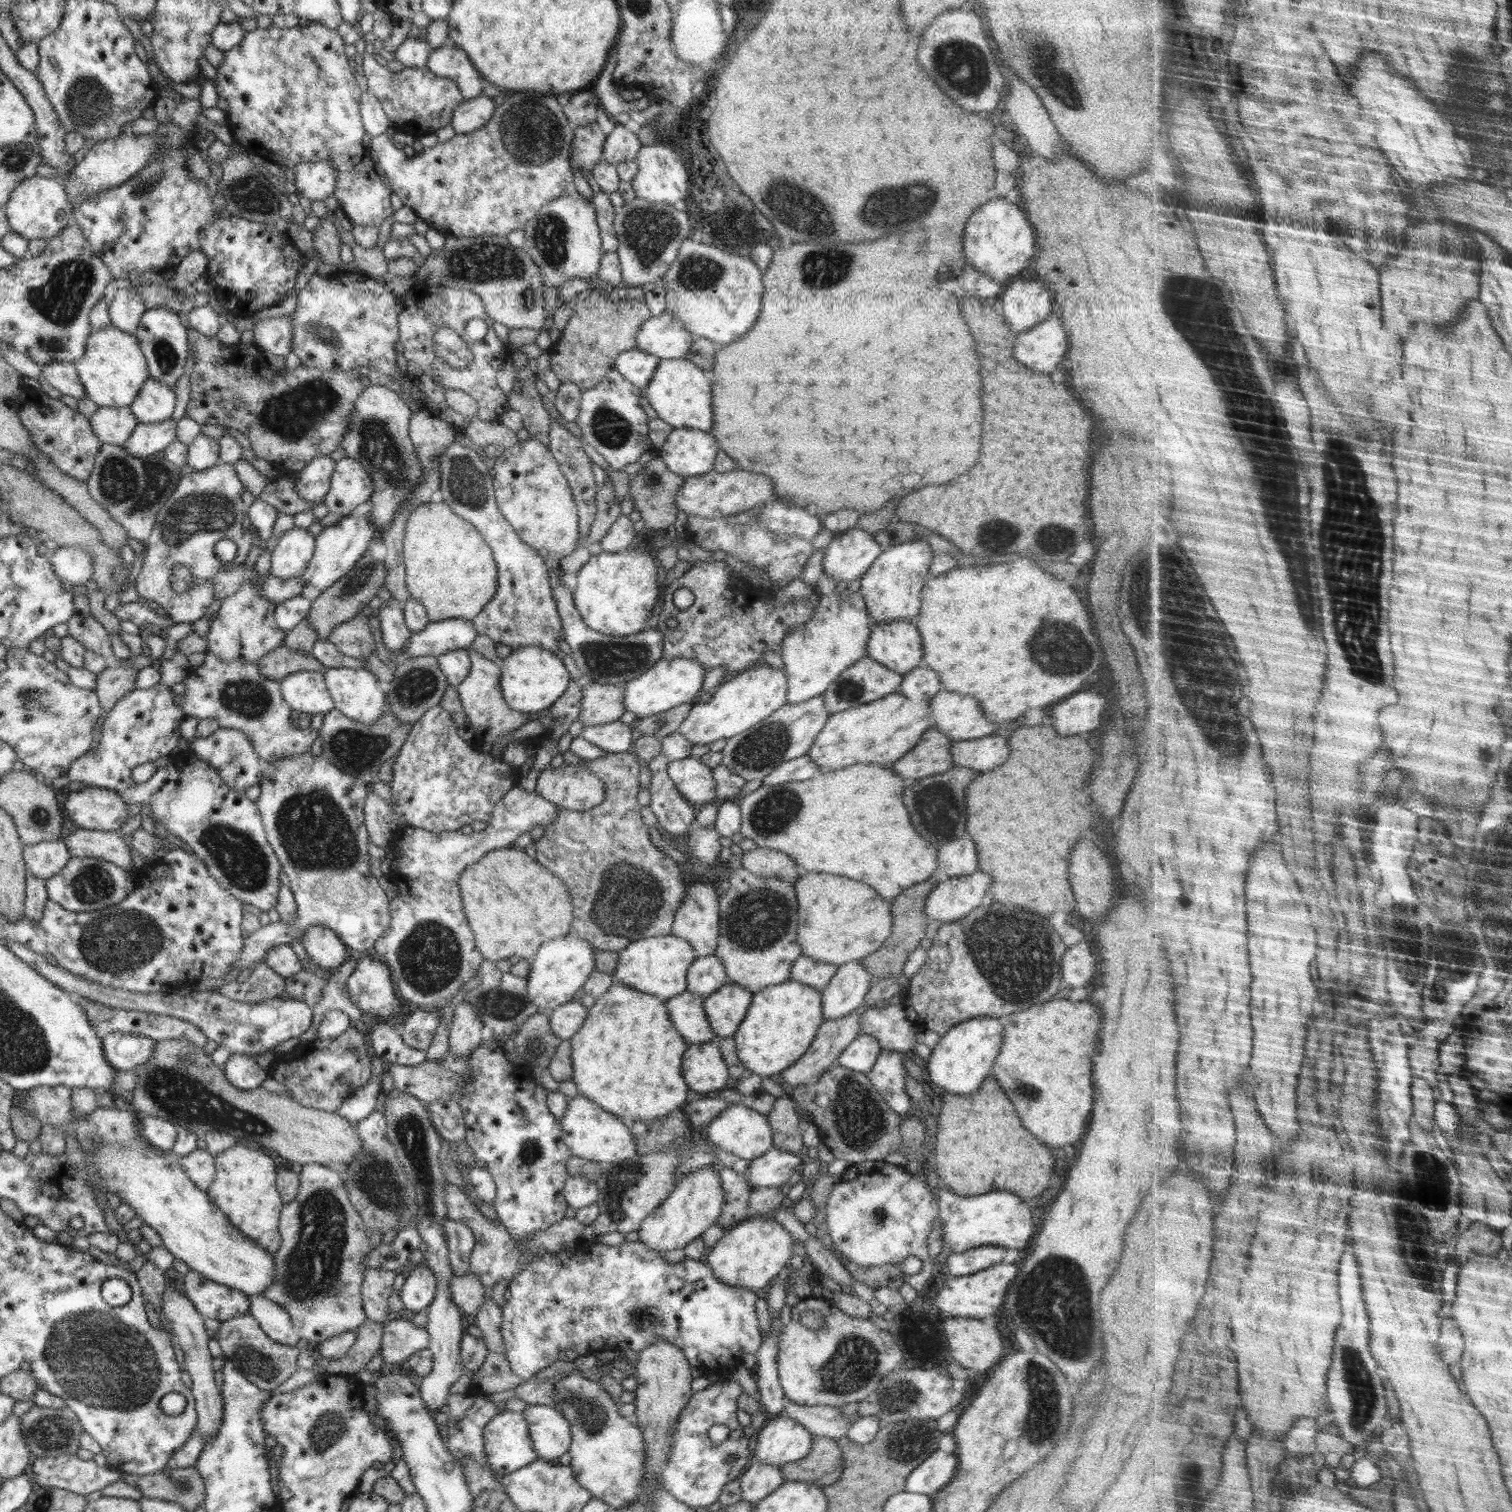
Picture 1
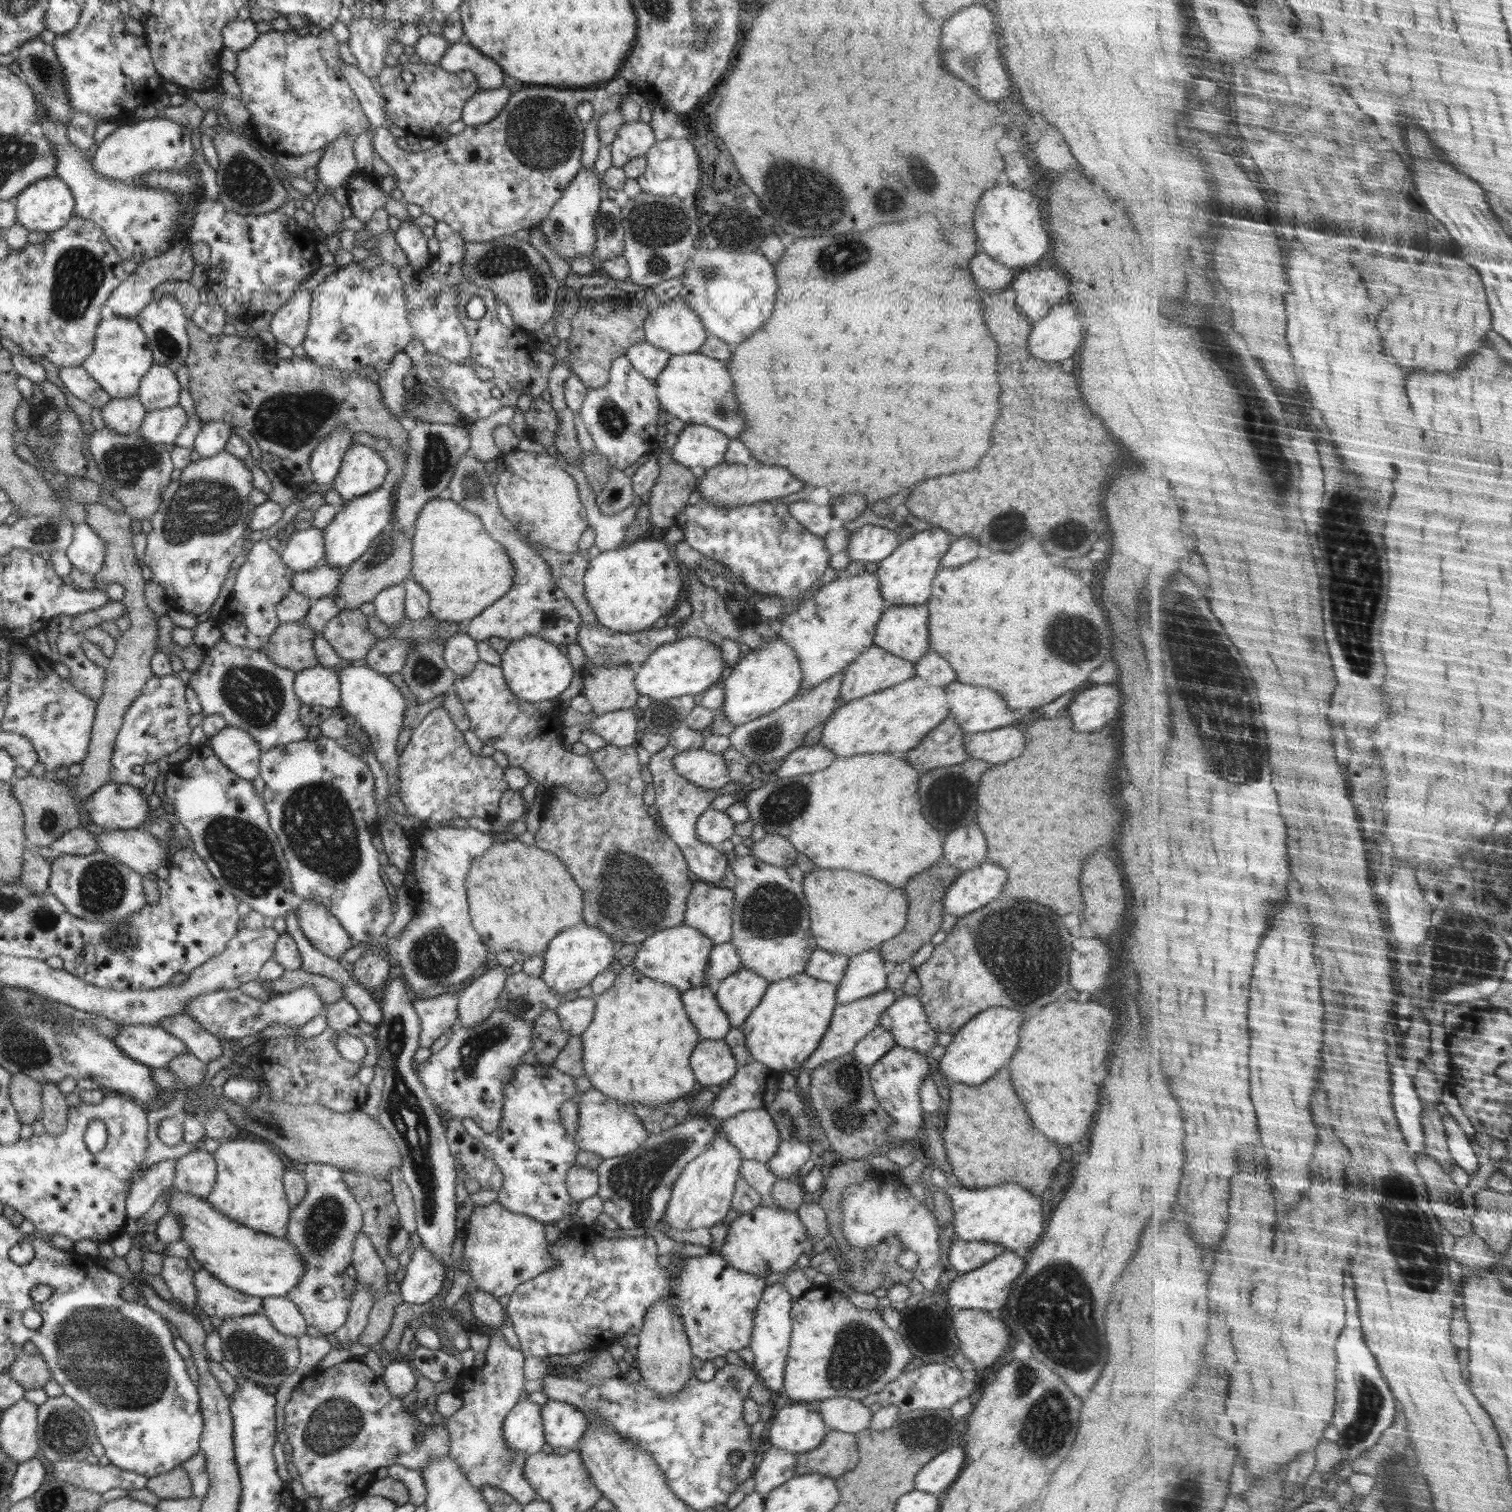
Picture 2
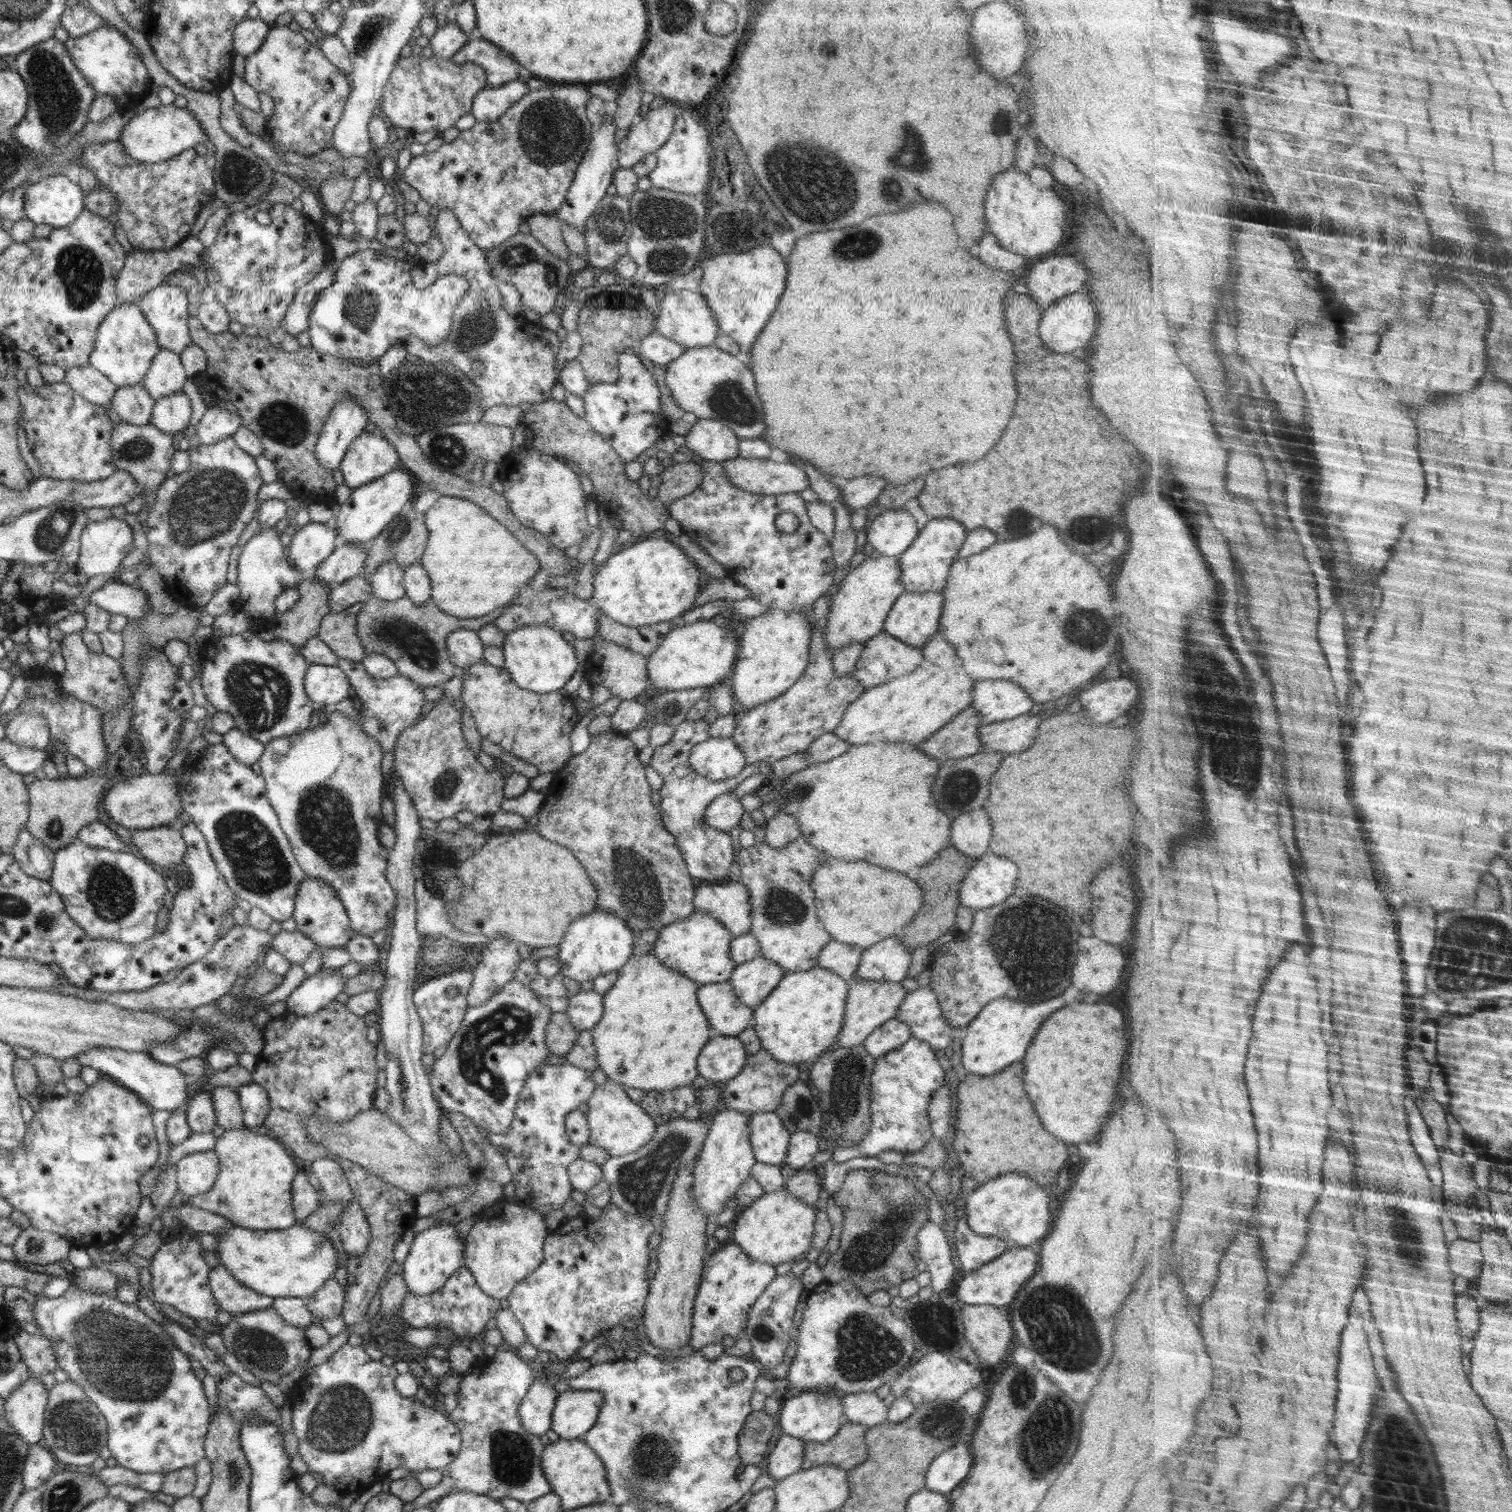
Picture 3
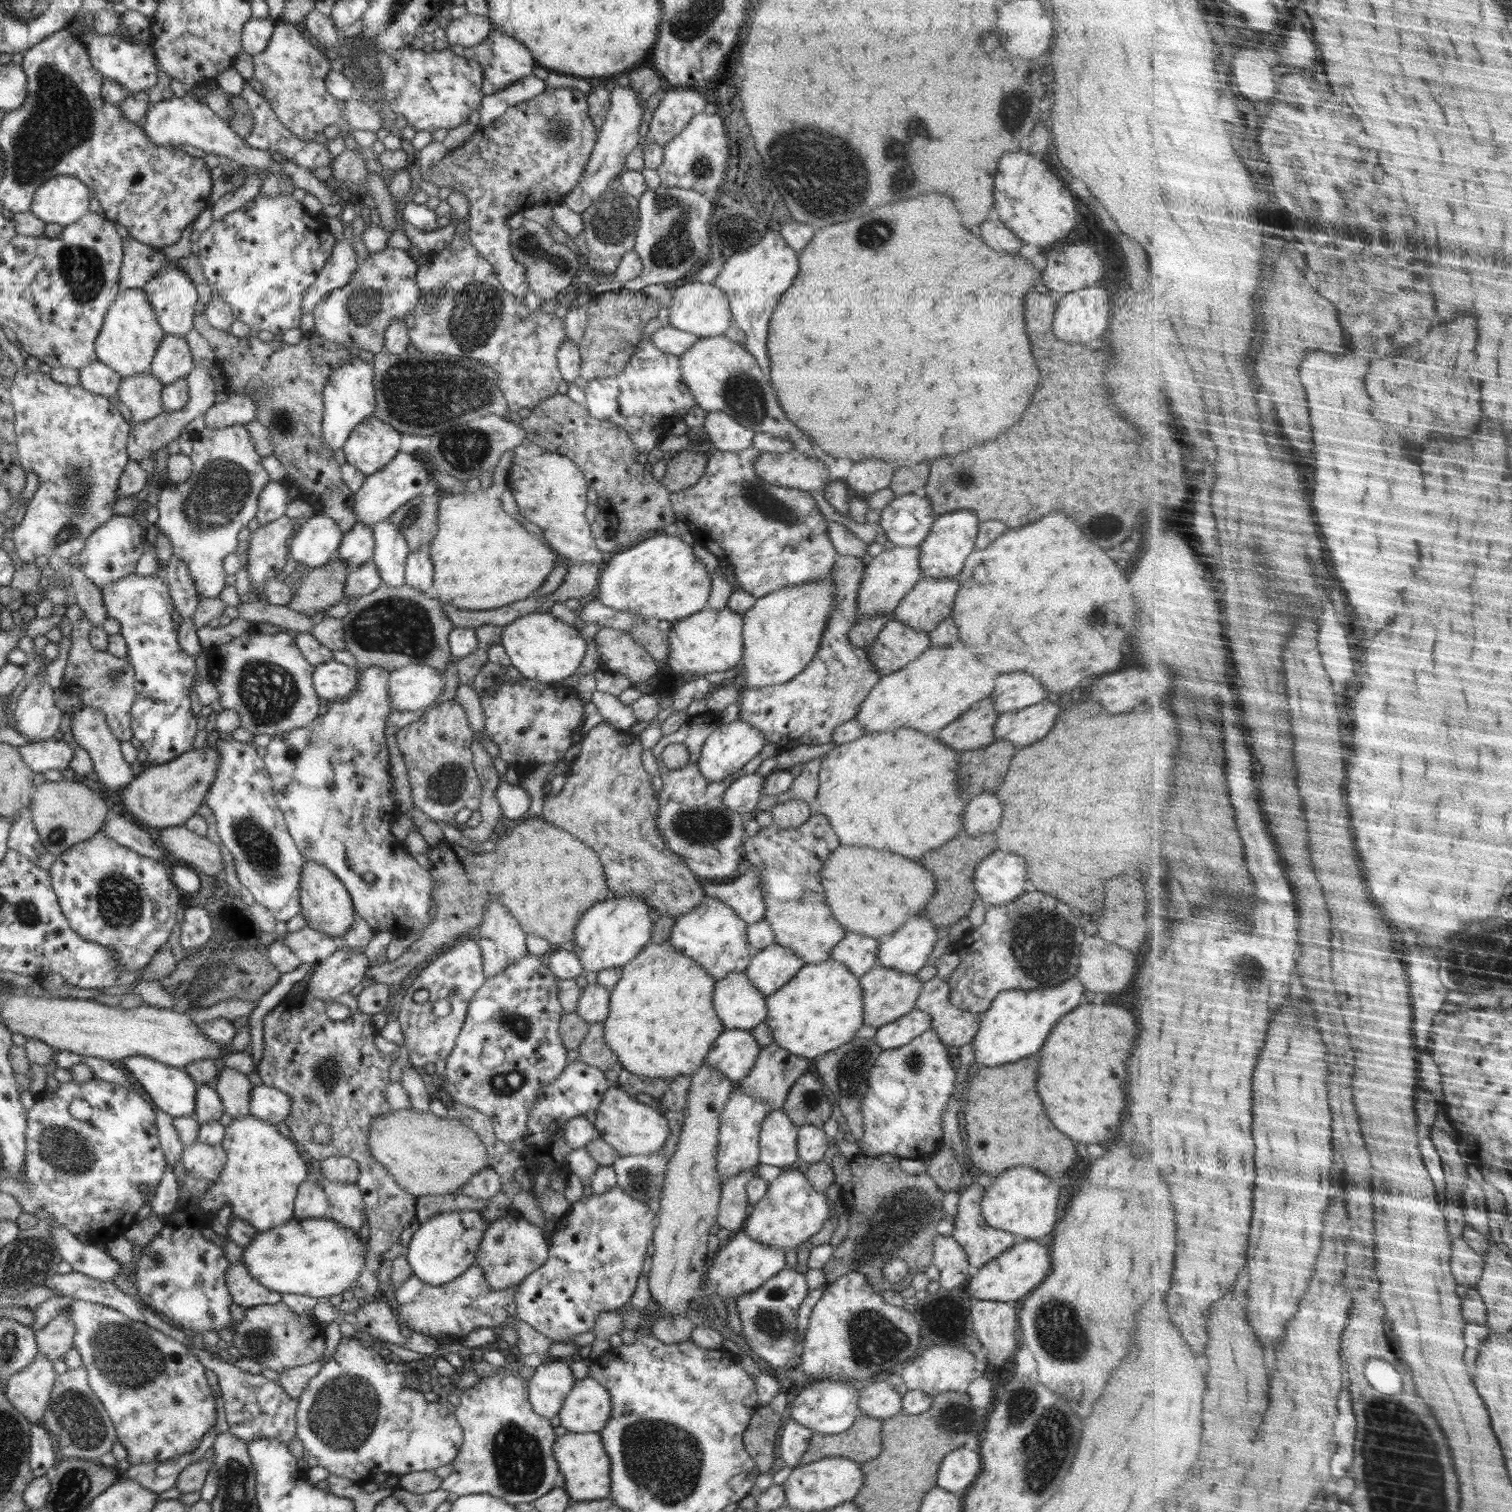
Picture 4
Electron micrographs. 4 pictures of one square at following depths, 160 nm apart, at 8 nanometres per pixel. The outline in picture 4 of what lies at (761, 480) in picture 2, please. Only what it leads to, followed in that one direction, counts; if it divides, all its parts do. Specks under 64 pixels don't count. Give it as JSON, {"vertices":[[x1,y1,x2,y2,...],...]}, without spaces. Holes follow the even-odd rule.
{"vertices":[[793,449,785,453,762,453,755,460,754,470,760,480,791,490,823,490,834,481,828,463]]}

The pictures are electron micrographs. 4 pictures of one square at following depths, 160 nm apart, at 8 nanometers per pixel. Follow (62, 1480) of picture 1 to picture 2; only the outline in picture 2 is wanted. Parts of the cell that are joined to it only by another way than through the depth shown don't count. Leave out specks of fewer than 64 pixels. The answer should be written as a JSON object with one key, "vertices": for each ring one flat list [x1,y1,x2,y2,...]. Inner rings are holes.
{"vertices":[[58,1461,52,1470,54,1479,69,1482,78,1488,104,1493,110,1488,138,1490,145,1488,149,1477,122,1470,112,1464,101,1466,88,1461]]}

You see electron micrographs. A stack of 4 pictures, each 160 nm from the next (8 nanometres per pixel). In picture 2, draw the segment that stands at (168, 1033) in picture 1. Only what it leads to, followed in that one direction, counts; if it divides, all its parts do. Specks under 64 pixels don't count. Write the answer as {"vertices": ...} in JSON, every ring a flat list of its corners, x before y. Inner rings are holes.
{"vertices":[[185,1013,161,1018,158,1025,184,1042,188,1052,197,1056,204,1064,208,1065,212,1061,220,1060,222,1056,220,1038,204,1030]]}

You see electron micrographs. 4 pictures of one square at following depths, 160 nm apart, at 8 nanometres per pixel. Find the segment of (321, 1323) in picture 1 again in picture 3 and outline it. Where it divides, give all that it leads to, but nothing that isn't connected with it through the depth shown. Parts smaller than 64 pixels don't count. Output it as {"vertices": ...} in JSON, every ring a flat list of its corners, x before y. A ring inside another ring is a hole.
{"vertices":[[322,1157,313,1160,310,1168,320,1182,321,1202,316,1211,298,1223,327,1236,328,1226,336,1224,335,1227,338,1227,342,1210,349,1205,354,1196,338,1161],[332,1278,328,1282,324,1282,316,1294,303,1300,312,1315,320,1317,320,1320,333,1319,342,1314,345,1290,335,1278]]}

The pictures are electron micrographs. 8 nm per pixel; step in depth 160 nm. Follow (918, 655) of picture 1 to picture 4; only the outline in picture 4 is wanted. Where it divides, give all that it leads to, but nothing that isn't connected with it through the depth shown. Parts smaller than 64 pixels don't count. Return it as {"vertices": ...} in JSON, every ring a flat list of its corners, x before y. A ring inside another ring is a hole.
{"vertices":[[924,576,908,591,893,610,894,619,914,630,934,630,953,609,960,585,954,577,936,579]]}

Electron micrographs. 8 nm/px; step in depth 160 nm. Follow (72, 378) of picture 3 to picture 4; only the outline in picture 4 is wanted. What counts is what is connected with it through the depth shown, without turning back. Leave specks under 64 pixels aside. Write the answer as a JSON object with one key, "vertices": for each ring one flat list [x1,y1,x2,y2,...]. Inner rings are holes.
{"vertices":[[98,360,79,370,80,384,85,390,100,396,117,394,122,377]]}

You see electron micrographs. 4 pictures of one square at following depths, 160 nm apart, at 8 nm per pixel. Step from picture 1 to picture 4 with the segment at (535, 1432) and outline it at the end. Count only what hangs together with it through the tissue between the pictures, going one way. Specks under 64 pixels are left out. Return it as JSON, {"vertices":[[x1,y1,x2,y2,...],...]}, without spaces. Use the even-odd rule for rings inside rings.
{"vertices":[[593,1378,577,1380,566,1396,560,1416,560,1432,599,1432,610,1420,612,1396]]}

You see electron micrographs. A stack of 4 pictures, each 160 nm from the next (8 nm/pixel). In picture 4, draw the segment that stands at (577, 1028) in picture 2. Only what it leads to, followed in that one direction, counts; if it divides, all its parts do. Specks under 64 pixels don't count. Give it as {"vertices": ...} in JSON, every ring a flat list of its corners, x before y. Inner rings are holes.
{"vertices":[[595,983,583,989,576,1013,590,1025,604,1022,609,1013,609,1000,611,991,606,986]]}

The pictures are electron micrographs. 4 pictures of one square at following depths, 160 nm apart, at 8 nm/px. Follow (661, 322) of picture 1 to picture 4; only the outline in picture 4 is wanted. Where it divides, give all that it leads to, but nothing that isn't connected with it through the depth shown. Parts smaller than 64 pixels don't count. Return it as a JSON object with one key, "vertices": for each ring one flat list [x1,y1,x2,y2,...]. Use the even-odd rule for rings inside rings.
{"vertices":[[687,283,672,289,672,303,670,304,669,324,677,330,696,335,698,339,706,339,725,335,731,321,730,304,724,292,712,283]]}

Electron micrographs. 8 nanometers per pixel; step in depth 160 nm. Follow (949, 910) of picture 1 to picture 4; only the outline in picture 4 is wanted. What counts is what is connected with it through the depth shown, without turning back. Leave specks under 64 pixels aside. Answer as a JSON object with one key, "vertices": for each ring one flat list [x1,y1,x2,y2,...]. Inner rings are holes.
{"vertices":[[999,849,976,866,973,885,977,896,988,907,1006,904,1034,890,1034,886,1026,882,1026,860]]}

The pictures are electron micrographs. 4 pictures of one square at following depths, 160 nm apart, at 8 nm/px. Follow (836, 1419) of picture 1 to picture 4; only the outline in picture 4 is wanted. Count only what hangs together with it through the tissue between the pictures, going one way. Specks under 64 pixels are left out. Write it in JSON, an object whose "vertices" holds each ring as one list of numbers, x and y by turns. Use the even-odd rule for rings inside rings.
{"vertices":[[886,1376,876,1378,872,1384,859,1390,860,1402,858,1402,858,1407,860,1407,860,1411,862,1411,863,1414,871,1416,872,1418,879,1418,883,1421,903,1411,902,1391,902,1389,894,1389,894,1387,888,1383]]}

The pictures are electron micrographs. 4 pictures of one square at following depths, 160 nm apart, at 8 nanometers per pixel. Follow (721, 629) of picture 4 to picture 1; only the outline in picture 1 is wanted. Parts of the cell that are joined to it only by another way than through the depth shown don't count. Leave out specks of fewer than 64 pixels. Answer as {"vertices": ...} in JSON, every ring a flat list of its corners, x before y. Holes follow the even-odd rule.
{"vertices":[[661,658,638,678,633,678,624,684,625,695,623,703,625,710,634,712,637,718,643,719,653,714,664,712,669,708,691,703,700,694,705,668,691,658]]}

